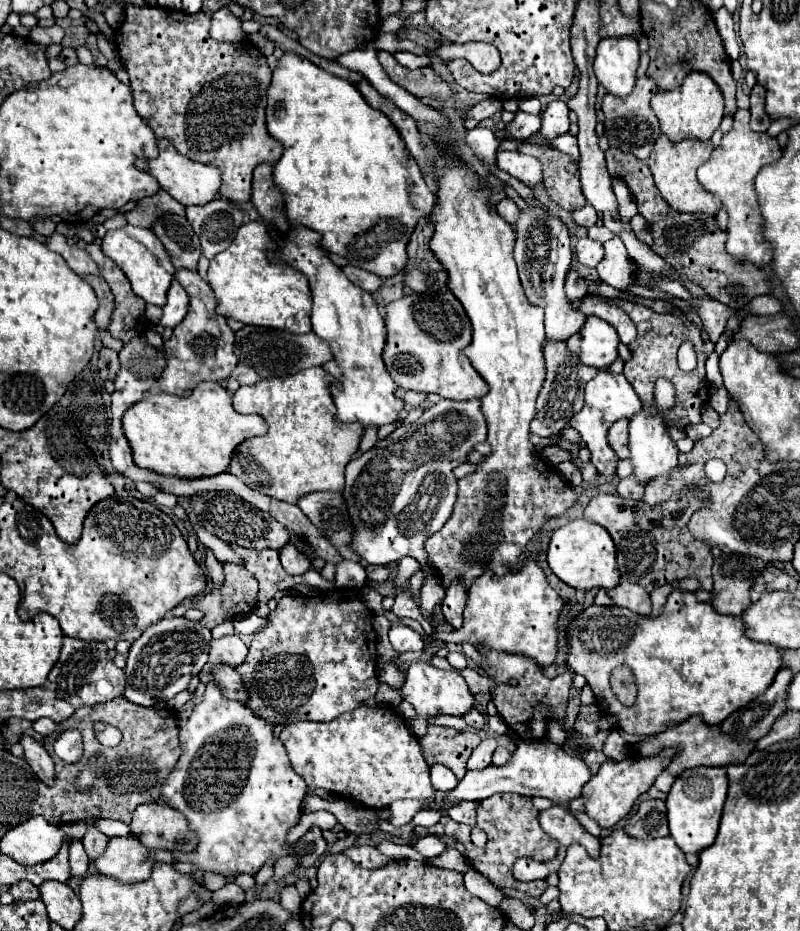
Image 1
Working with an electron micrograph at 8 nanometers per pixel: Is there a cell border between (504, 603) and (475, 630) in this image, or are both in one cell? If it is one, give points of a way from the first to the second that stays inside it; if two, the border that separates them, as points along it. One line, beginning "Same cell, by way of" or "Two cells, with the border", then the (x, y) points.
Same cell, by way of (490, 618), (479, 626)

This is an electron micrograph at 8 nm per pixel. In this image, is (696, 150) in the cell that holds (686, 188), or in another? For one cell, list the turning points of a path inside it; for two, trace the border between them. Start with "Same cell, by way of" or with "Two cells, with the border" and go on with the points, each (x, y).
Same cell, by way of (685, 169)

